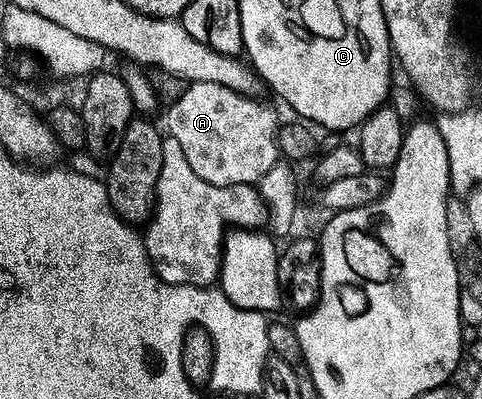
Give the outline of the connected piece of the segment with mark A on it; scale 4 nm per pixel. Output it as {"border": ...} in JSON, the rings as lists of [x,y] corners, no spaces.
{"border":[[[192,82],[175,102],[169,103],[166,126],[169,137],[175,138],[184,151],[192,172],[200,180],[217,186],[257,184],[279,161],[278,127],[280,118],[257,97],[232,92],[224,84]]]}

